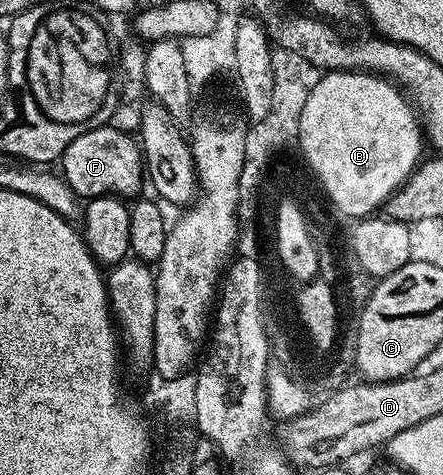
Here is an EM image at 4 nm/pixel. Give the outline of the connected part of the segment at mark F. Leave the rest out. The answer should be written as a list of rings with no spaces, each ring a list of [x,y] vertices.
[[[88,126],[73,141],[69,141],[61,160],[63,180],[83,201],[90,201],[102,195],[138,196],[139,186],[145,183],[144,158],[140,144],[115,127],[95,126]]]

